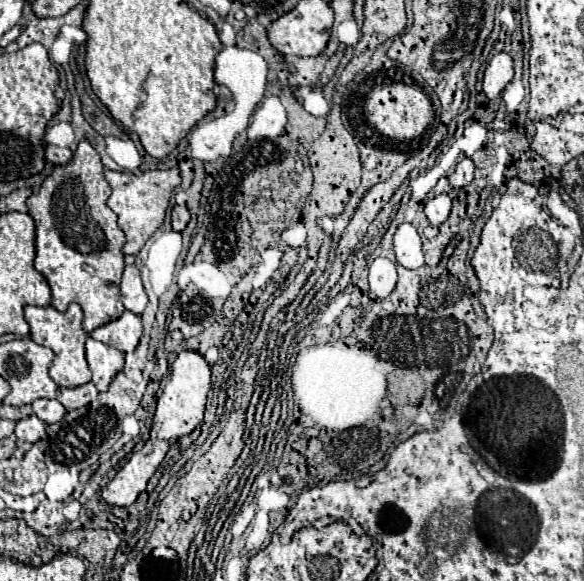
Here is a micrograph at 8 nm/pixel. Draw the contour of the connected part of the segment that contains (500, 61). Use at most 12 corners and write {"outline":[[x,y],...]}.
{"outline":[[499,52],[485,68],[483,92],[497,98],[513,80],[513,60]]}

